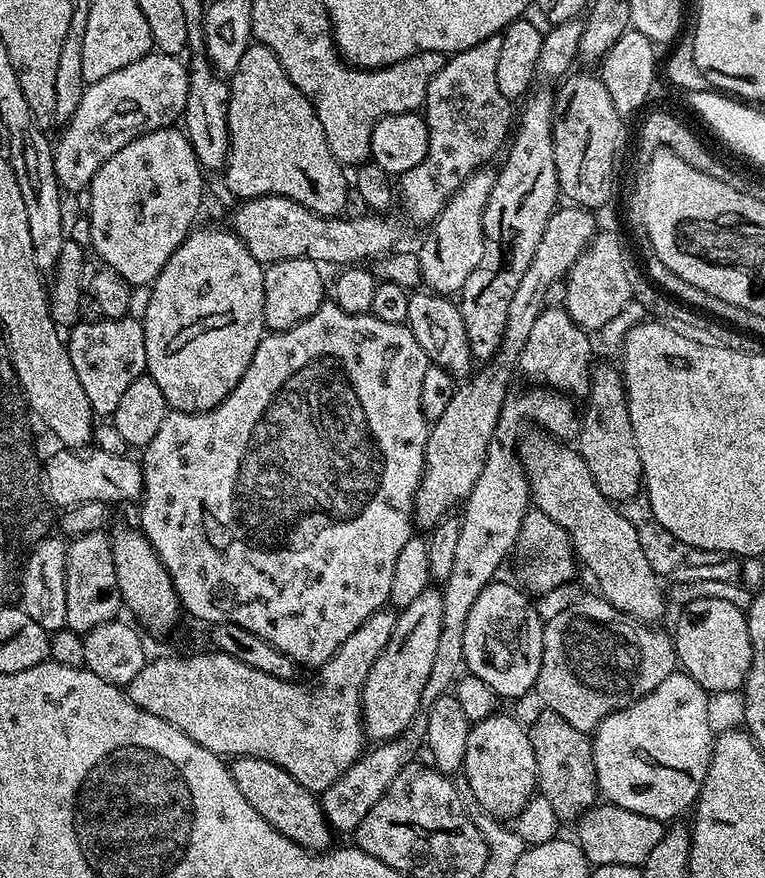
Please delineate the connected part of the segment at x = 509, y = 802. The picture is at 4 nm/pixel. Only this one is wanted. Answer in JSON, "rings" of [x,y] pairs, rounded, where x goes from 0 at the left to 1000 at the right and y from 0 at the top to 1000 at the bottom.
{"rings":[[[641,814],[634,820],[626,820],[622,825],[613,828],[604,880],[607,879],[608,886],[612,887],[612,893],[609,893],[610,901],[617,903],[617,908],[642,929],[650,932],[672,932],[684,923],[688,913],[694,911],[702,901],[698,850],[695,849],[695,839],[692,830],[686,826],[684,829],[672,817],[654,814]]]}

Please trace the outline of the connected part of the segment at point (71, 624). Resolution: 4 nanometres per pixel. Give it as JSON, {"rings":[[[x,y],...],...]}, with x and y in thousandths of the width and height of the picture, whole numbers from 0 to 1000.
{"rings":[[[135,605],[107,607],[88,621],[86,636],[86,715],[94,720],[108,722],[123,718],[123,713],[133,713],[139,708],[153,705],[159,697],[159,685],[154,672],[154,658],[149,645],[146,615],[136,612]]]}

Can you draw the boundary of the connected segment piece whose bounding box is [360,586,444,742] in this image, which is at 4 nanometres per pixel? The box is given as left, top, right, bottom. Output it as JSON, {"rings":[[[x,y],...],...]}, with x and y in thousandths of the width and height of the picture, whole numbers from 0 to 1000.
{"rings":[[[574,669],[552,672],[552,677],[519,700],[515,722],[510,722],[505,740],[499,740],[489,759],[484,759],[471,796],[471,813],[477,835],[485,842],[488,838],[488,844],[512,843],[531,833],[549,806],[552,786],[557,786],[557,772],[562,772],[562,757],[573,736],[573,722],[578,722],[579,685],[580,675]]]}

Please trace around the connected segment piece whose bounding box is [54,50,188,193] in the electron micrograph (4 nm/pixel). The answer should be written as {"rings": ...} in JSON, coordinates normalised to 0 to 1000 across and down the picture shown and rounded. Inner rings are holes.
{"rings":[[[203,57],[180,66],[180,71],[170,71],[170,75],[159,75],[159,80],[149,80],[149,84],[139,84],[139,89],[114,97],[107,107],[107,116],[102,116],[102,125],[97,125],[97,130],[82,142],[84,151],[78,161],[75,158],[71,164],[71,194],[80,215],[85,220],[108,220],[119,211],[120,199],[144,180],[149,180],[159,166],[175,162],[175,157],[187,150],[229,142],[241,131],[244,110],[246,79],[242,69]]]}

